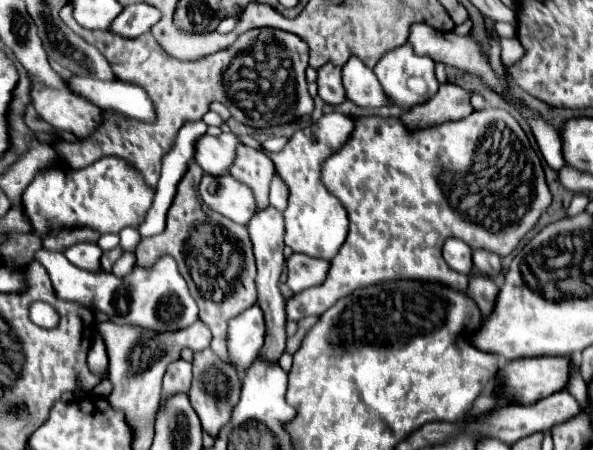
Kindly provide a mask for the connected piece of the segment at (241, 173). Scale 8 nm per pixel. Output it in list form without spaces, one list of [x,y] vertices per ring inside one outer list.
[[[242,144],[240,150],[236,150],[236,162],[230,166],[228,172],[236,180],[240,180],[252,188],[254,198],[256,198],[256,212],[260,212],[268,206],[270,182],[272,182],[272,176],[276,170],[272,166],[272,160],[266,154]]]

